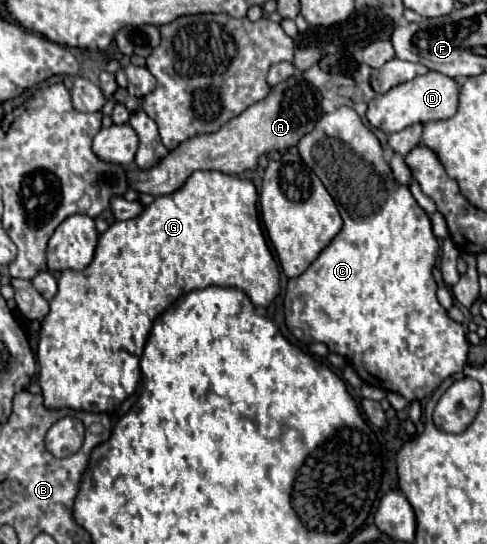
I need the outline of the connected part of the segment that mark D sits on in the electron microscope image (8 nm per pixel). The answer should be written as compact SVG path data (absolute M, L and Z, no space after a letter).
M426 72L424 76L418 76L410 82L398 84L386 94L376 96L368 104L368 120L374 128L384 130L386 134L400 132L406 126L412 126L416 122L430 122L430 120L444 120L456 114L458 108L458 86L460 82L456 78L450 78L442 72Z

